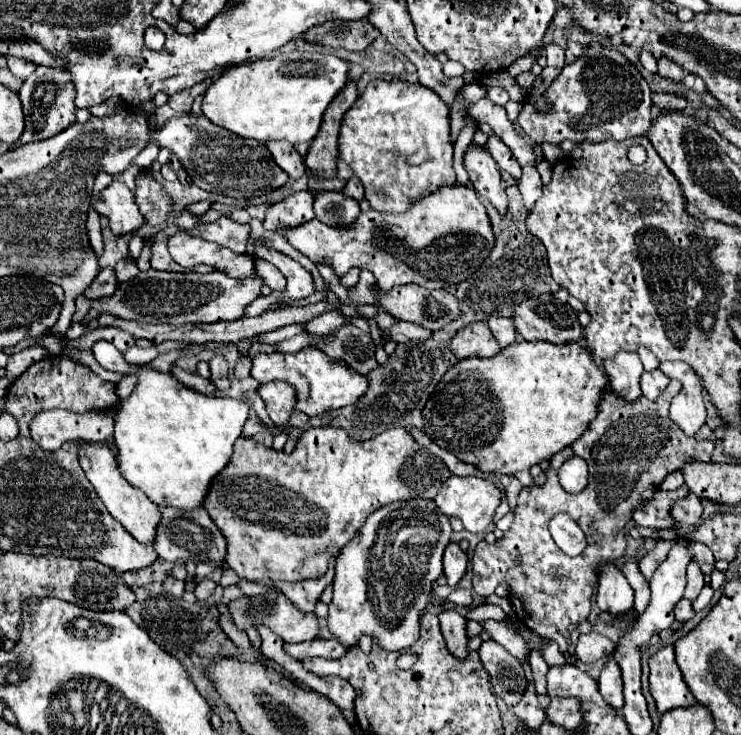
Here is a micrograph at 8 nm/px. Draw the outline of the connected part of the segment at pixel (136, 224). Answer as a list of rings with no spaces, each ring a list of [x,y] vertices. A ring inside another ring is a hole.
[[[112,181],[100,193],[100,199],[94,207],[98,213],[110,219],[110,229],[118,237],[130,235],[144,225],[144,217],[140,215],[138,205],[134,203],[132,191],[120,181]]]

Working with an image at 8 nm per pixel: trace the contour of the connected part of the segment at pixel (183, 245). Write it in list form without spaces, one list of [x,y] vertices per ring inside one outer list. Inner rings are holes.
[[[176,235],[169,239],[168,247],[171,257],[175,257],[176,261],[197,259],[199,264],[212,265],[216,271],[234,279],[246,279],[254,275],[252,259],[248,255],[232,253],[226,247],[214,245],[199,237]]]

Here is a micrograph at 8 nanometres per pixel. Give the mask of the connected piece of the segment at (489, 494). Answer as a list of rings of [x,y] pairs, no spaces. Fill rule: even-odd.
[[[452,475],[438,491],[434,503],[448,517],[458,517],[470,533],[484,533],[492,523],[502,497],[498,489],[498,499],[494,499],[494,487],[496,485],[490,479],[482,479],[476,475]]]

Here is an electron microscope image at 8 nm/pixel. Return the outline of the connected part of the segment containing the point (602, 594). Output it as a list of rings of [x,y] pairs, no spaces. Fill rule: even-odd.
[[[606,563],[604,567],[600,567],[596,591],[598,591],[596,603],[602,611],[620,615],[620,613],[626,613],[632,609],[634,591],[632,591],[630,583],[626,581],[624,573],[614,563]]]

